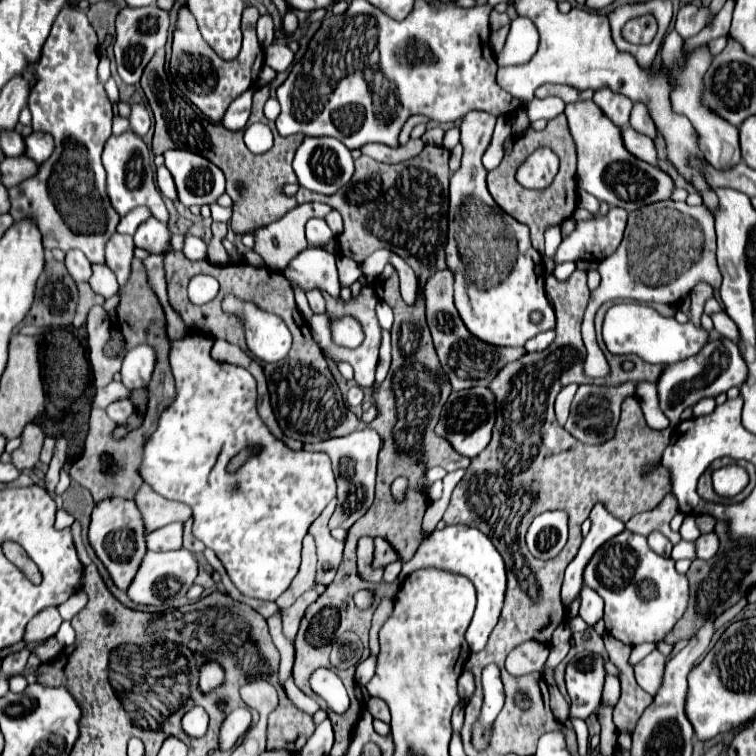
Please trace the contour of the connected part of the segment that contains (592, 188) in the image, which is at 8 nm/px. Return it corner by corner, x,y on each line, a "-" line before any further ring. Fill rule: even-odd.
593,101
569,103
565,107
565,117
577,149
577,179
581,189
599,201
605,201
613,207
623,207
627,211
635,211
637,207
671,197
675,189
673,179
659,167
629,155
621,139
621,129
615,123
609,123
609,117

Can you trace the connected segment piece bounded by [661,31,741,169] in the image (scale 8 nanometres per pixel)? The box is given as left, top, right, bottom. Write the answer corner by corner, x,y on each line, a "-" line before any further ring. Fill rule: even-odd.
669,31
661,45
661,63
665,67
673,67
673,71
669,71
669,75
673,75
673,93
671,93
673,111
679,115
685,115
691,121
691,125
697,133
697,143
699,143
699,151
703,153
703,157
715,169
729,169
731,165
737,165
741,161
739,129
733,127
731,123
725,123
725,119
721,119
719,115
713,115
713,111
709,111
709,107
705,107
705,103
701,99
703,87
705,87
703,77
705,77
711,61
713,61
713,55
707,45
699,45
695,49
685,49
685,41
675,31
-
677,59
689,59
689,63
685,63
685,67
673,67
673,63
677,63

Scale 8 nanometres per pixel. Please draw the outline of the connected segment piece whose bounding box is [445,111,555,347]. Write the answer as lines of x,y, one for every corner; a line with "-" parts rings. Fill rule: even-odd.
471,111
463,117
461,123
461,145
463,145
463,161
461,169
451,175
449,187
449,237
447,237
447,265
455,273
455,307
465,321
467,329
481,341
493,343
499,347
523,347
531,337
555,327
555,313
545,297
545,269
541,255
531,247
529,227
515,221
507,213
503,213
485,185
485,167
481,165
481,157
489,147
489,139
493,135
495,117
485,111
-
539,311
543,319
539,323
531,321
531,313

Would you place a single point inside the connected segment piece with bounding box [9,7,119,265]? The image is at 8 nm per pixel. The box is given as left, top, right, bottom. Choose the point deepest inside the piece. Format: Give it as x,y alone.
67,198

